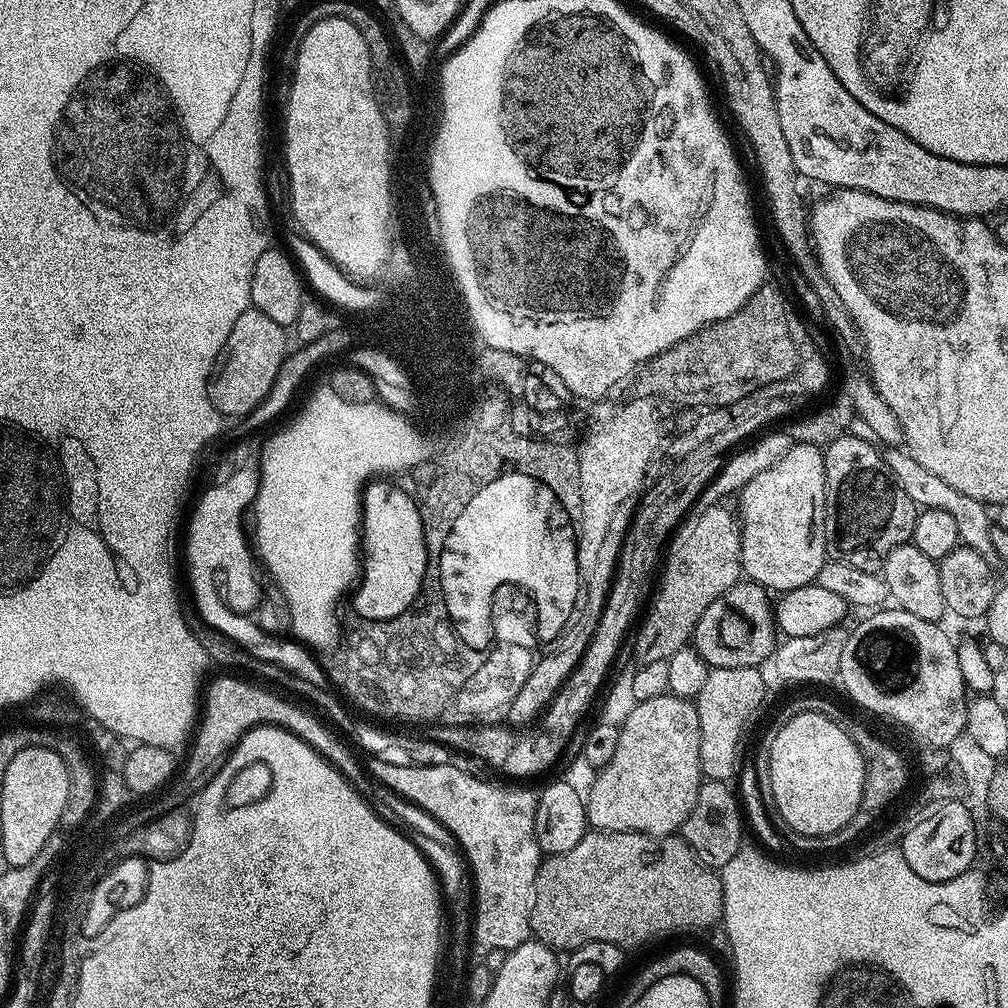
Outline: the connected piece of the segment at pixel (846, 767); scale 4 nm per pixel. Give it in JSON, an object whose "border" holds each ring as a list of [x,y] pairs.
{"border":[[[817,712],[798,714],[790,722],[777,727],[776,737],[768,748],[766,767],[770,776],[773,802],[781,811],[787,827],[802,835],[830,835],[842,830],[857,811],[862,808],[860,799],[864,789],[864,756],[852,737],[846,735],[830,718],[822,718]]]}

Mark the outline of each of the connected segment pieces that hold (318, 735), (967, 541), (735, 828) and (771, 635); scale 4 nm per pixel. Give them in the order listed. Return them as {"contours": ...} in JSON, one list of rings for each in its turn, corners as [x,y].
{"contours":[[[[236,676],[218,677],[209,686],[208,693],[206,692],[207,688],[202,696],[202,715],[199,717],[198,727],[190,740],[192,749],[188,752],[188,761],[185,764],[183,761],[182,771],[179,773],[179,776],[181,775],[180,781],[178,781],[178,776],[175,783],[159,797],[159,799],[161,798],[159,808],[161,813],[187,805],[188,799],[189,803],[215,778],[217,770],[232,755],[238,741],[250,729],[261,726],[285,728],[287,732],[293,732],[300,740],[307,742],[318,755],[323,756],[333,768],[338,769],[345,780],[356,782],[356,779],[359,778],[360,768],[362,772],[362,764],[356,761],[355,754],[331,732],[330,729],[332,728],[323,719],[320,719],[321,721],[315,720],[310,713],[303,712],[298,705],[291,704],[290,701],[283,700],[282,697],[275,696],[274,693],[267,692],[266,689],[259,688],[256,684],[247,684],[246,681],[239,680]]],[[[889,447],[883,458],[888,466],[888,471],[892,473],[893,479],[900,489],[907,494],[911,501],[921,509],[943,510],[955,518],[955,525],[961,536],[961,543],[970,549],[974,549],[981,554],[988,565],[994,570],[1001,569],[1003,564],[998,557],[998,552],[994,549],[994,542],[991,541],[990,534],[993,530],[992,518],[987,505],[980,500],[970,498],[969,495],[962,494],[948,482],[943,482],[936,474],[930,473],[911,453],[901,447]]],[[[704,780],[698,790],[698,798],[682,825],[682,839],[692,848],[692,853],[713,870],[724,868],[745,843],[744,816],[740,813],[740,804],[732,793],[732,787],[731,783],[722,780]]],[[[741,580],[706,608],[693,632],[692,646],[711,669],[742,669],[763,665],[778,646],[775,611],[762,585]]]]}

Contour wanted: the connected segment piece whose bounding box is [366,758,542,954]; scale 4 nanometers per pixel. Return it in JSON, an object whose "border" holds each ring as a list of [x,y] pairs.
{"border":[[[369,759],[366,768],[372,771],[372,776],[384,788],[389,788],[396,796],[401,796],[404,800],[409,800],[416,808],[421,808],[428,816],[433,816],[446,831],[447,835],[458,845],[461,852],[464,853],[464,858],[468,862],[468,867],[472,874],[472,887],[474,889],[474,919],[472,921],[472,935],[471,939],[474,944],[480,948],[485,948],[488,952],[500,952],[499,954],[507,954],[513,948],[522,946],[532,936],[532,927],[530,926],[530,906],[532,905],[532,891],[534,890],[534,878],[540,869],[540,861],[542,853],[536,835],[534,834],[534,814],[538,810],[538,798],[540,797],[539,791],[534,787],[532,788],[507,788],[504,784],[491,784],[488,780],[483,780],[480,776],[475,776],[472,772],[467,772],[464,768],[459,768],[456,762],[451,762],[444,765],[394,765],[389,762],[382,762],[376,759]]]}

